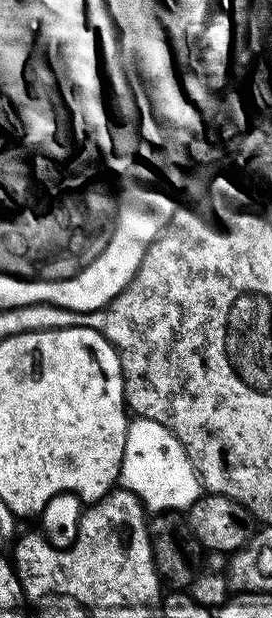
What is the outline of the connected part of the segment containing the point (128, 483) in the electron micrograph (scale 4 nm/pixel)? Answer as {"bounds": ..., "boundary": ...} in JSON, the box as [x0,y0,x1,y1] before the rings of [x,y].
{"bounds":[117,411,206,514],"boundary":[[[144,411],[138,414],[137,418],[129,421],[127,447],[117,476],[117,485],[139,506],[142,514],[184,514],[191,503],[206,496],[205,472],[195,463],[181,436],[171,427],[167,427],[163,419]]]}

